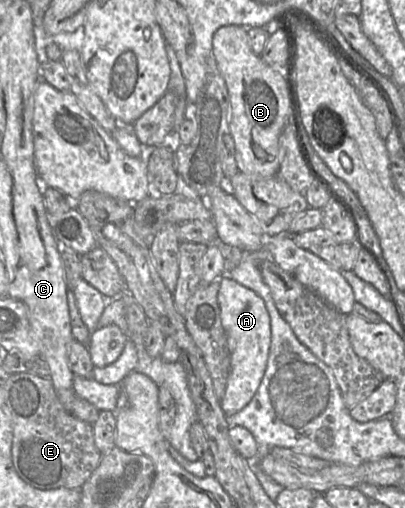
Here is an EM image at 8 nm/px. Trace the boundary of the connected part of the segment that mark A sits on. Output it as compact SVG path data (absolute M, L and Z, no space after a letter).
M230 277L219 280L218 303L231 354L231 370L220 403L225 414L230 416L248 405L261 384L271 345L271 325L262 297Z

